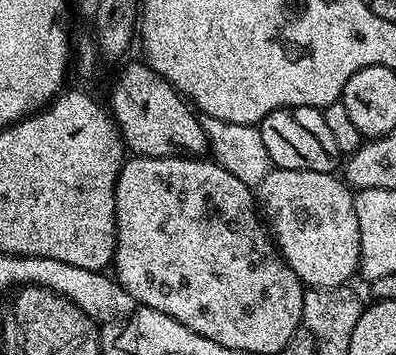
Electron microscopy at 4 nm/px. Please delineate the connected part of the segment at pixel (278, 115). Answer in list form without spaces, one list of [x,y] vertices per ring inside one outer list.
[[[280,108],[263,117],[259,129],[273,166],[336,173],[342,163],[343,153],[335,146],[335,138],[330,134],[325,113],[320,108]]]

